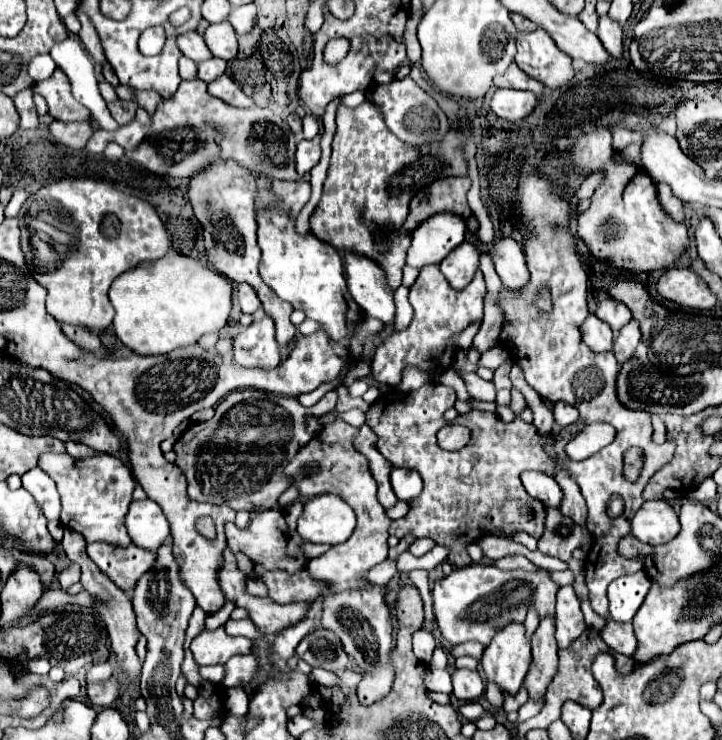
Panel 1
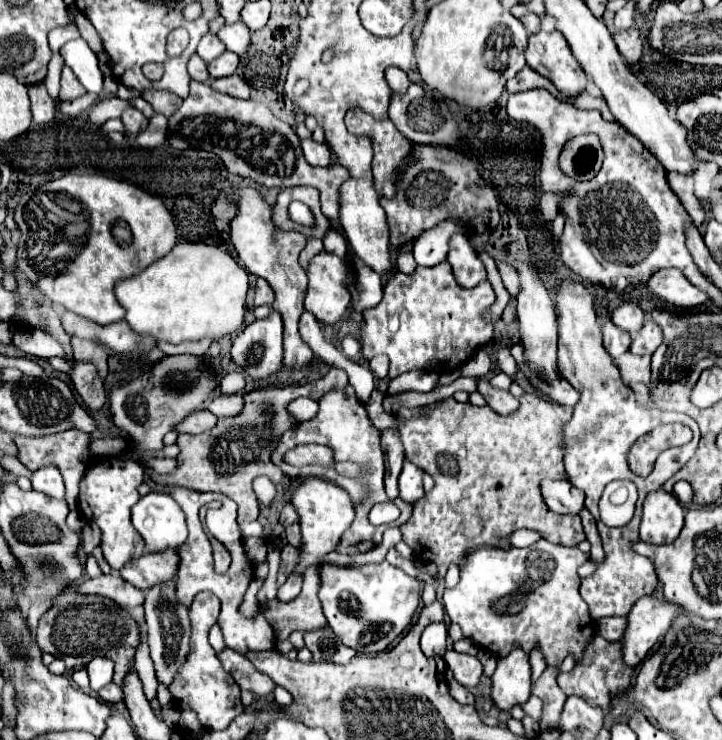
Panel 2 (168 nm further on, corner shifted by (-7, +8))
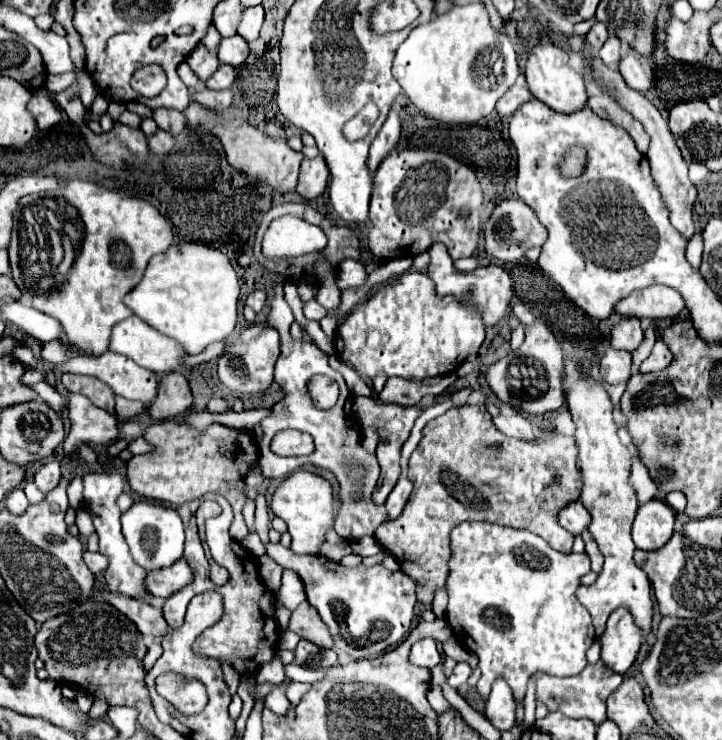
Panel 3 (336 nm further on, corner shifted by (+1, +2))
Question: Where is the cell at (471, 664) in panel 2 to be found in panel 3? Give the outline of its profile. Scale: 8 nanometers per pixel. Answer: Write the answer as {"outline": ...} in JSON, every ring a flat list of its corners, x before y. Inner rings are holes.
{"outline":[[459,662,453,670,453,674,447,678,447,682,449,682,449,686,459,688,469,680,469,676,471,676,471,666,467,662]]}

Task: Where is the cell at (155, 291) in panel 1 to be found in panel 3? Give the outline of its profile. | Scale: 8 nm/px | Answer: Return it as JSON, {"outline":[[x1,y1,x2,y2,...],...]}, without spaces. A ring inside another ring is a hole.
{"outline":[[183,242,171,246,167,252,157,254,149,260,149,266,141,282,123,298,123,302,133,310,135,316,145,320,157,332,177,340,185,352,199,354,209,344,225,340,237,324,237,300,239,300,239,276,225,254,213,250,205,244]]}

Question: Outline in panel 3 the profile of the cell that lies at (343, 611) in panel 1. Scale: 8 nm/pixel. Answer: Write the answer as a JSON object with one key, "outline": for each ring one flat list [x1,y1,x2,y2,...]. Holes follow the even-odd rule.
{"outline":[[269,544,267,554,283,568,295,570,303,584,309,604,327,624,335,650,357,658,371,658,399,644,411,628,415,598,415,582,401,570,391,572,385,566,345,568,325,556,297,556,281,544]]}

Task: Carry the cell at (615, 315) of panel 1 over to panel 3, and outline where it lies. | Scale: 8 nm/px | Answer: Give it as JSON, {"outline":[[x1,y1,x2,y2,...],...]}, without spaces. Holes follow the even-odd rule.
{"outline":[[627,316,611,328,611,346,617,350,635,350,643,342,643,330,639,318]]}

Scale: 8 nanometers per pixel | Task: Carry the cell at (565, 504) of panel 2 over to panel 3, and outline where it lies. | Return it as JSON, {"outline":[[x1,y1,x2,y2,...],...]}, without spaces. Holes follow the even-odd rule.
{"outline":[[575,500,575,502,569,502,567,506,563,506,559,512,557,512,557,522,569,530,571,534,579,534,587,528,589,524,589,512,585,510,585,506]]}

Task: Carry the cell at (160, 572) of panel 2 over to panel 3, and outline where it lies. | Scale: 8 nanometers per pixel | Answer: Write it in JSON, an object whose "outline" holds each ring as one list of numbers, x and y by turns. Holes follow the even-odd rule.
{"outline":[[181,558,167,568,159,568,159,570,149,572,147,578,145,578,145,588,153,596,169,598,173,592,177,592,185,584,189,584,189,580,191,580,191,568]]}

